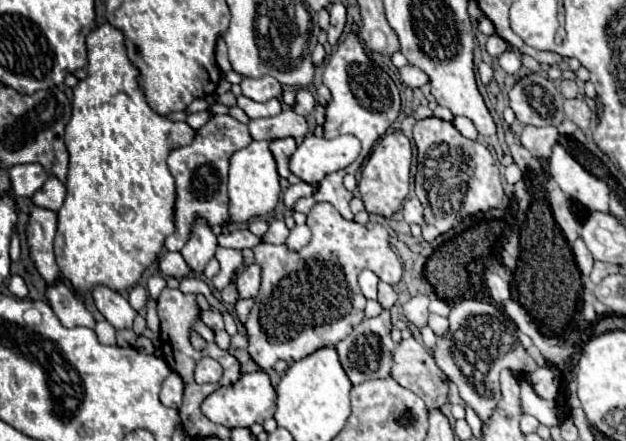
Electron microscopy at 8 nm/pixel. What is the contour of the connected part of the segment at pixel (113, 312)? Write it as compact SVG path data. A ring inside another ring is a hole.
M95 286L93 300L95 300L97 310L103 314L103 318L111 322L115 328L131 328L137 312L129 306L125 296L121 296L119 292L107 286Z

